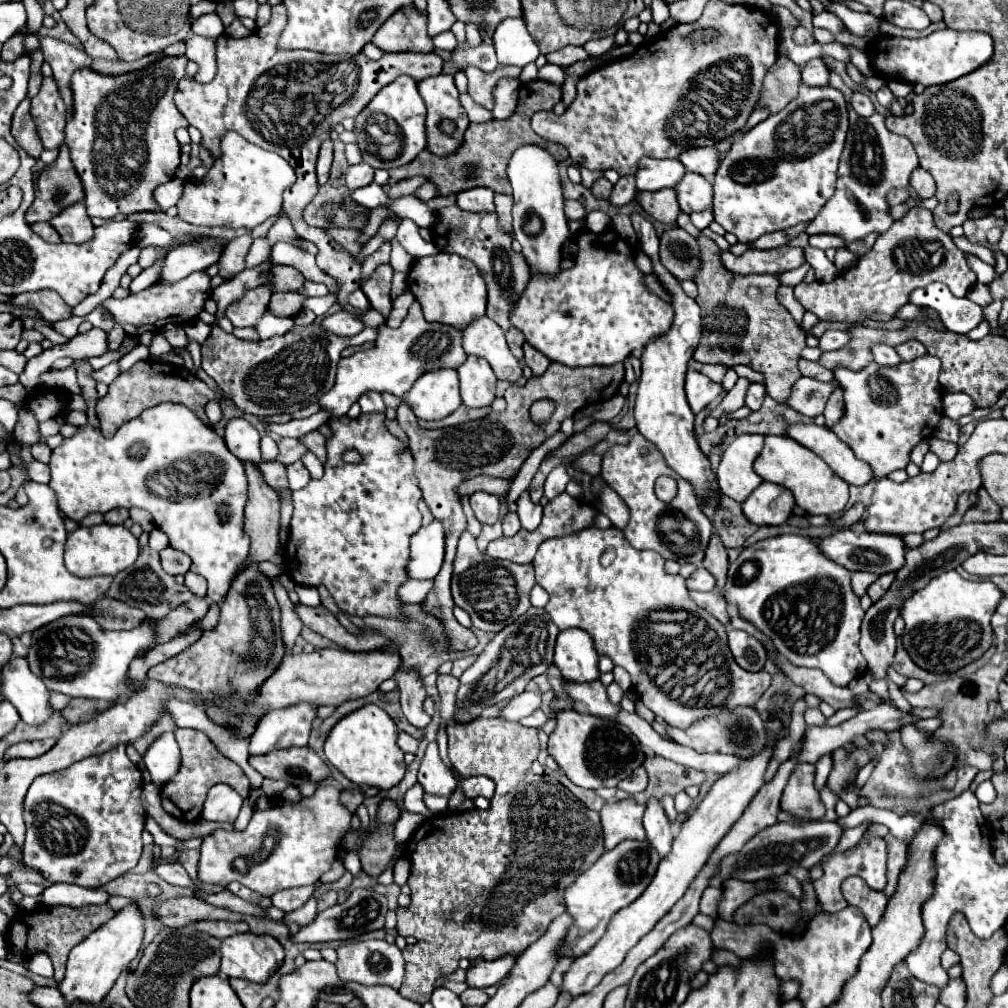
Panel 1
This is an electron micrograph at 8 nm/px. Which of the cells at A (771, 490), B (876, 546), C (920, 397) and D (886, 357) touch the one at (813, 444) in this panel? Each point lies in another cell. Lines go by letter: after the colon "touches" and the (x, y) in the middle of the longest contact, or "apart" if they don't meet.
A: apart
B: apart
C: touches (853, 452)
D: apart

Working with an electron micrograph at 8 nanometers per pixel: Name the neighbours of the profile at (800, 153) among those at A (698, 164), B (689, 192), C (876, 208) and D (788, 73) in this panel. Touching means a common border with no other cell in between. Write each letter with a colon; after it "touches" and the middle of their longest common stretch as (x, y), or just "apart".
A: touches (717, 169)
B: touches (713, 193)
C: touches (838, 162)
D: touches (789, 101)

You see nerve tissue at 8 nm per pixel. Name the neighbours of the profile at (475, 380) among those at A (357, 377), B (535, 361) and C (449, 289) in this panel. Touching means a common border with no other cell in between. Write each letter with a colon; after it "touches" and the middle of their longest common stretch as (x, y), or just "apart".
A: touches (462, 362)
B: apart
C: apart

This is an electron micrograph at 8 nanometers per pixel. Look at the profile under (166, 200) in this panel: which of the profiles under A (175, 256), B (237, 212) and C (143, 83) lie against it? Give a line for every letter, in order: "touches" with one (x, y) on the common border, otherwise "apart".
A: apart
B: touches (181, 193)
C: touches (155, 189)

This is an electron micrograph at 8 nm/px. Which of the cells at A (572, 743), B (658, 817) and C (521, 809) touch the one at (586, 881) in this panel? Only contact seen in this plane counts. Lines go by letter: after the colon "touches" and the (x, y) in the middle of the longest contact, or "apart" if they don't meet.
A: apart
B: touches (653, 847)
C: touches (577, 877)

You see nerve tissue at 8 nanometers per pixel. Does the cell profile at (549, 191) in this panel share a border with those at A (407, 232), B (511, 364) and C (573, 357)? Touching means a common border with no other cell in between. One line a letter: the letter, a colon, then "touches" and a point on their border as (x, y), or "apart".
A: apart
B: apart
C: touches (546, 274)

